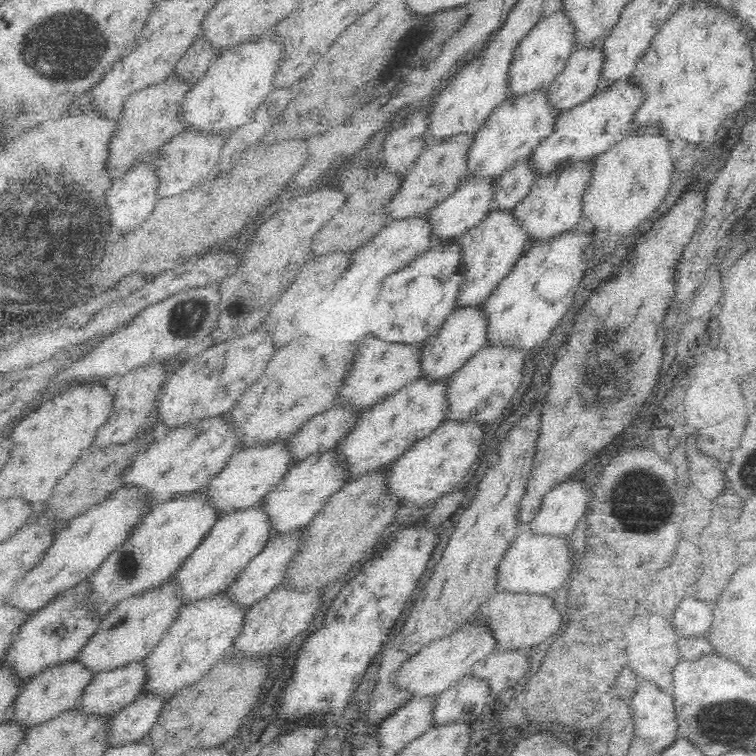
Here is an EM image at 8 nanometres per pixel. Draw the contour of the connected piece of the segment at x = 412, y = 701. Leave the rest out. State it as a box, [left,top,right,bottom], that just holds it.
[346,696,435,748]

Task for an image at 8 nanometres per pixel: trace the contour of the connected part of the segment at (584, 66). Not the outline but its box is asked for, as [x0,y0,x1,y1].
[546,45,603,116]

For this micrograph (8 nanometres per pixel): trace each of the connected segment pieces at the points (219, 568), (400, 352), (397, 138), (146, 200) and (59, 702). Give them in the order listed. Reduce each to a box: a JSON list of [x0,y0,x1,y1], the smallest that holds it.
[[167,505,270,606],[336,340,422,412],[380,107,428,176],[106,164,156,230],[3,660,94,729]]

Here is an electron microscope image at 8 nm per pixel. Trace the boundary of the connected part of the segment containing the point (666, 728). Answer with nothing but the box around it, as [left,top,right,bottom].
[630,680,679,753]

